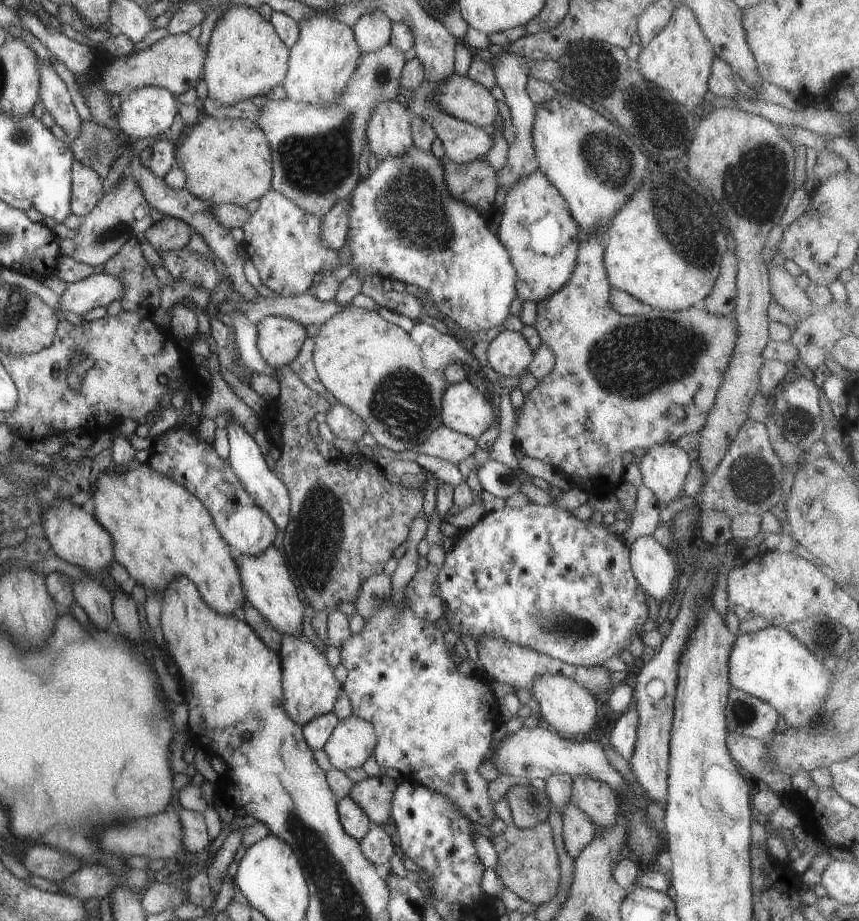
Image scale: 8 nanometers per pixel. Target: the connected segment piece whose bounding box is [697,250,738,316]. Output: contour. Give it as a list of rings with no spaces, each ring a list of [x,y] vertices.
[[[726,251],[720,260],[720,274],[716,279],[712,292],[697,306],[712,314],[731,316],[736,308],[737,300],[737,258],[735,252]]]

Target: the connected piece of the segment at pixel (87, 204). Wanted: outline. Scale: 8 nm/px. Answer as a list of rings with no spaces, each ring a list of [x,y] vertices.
[[[80,162],[72,164],[72,194],[71,210],[81,218],[92,212],[92,209],[100,202],[103,197],[103,179],[93,169]]]

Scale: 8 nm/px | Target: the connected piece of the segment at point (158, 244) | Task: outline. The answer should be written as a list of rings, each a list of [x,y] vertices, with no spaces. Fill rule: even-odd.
[[[164,215],[160,221],[153,223],[141,236],[148,240],[150,246],[153,246],[158,254],[162,254],[162,252],[172,252],[172,250],[186,247],[192,234],[193,229],[184,220]]]

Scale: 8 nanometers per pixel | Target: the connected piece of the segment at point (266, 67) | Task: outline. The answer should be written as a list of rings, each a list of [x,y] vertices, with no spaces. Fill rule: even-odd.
[[[244,5],[228,7],[216,21],[207,44],[203,66],[207,96],[224,106],[230,106],[254,96],[266,95],[283,84],[288,62],[289,48],[258,9]]]

